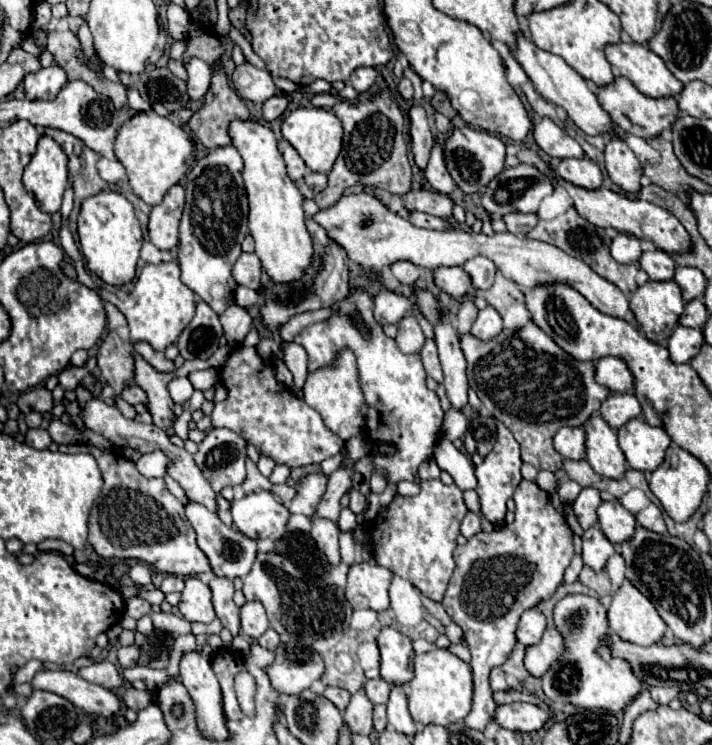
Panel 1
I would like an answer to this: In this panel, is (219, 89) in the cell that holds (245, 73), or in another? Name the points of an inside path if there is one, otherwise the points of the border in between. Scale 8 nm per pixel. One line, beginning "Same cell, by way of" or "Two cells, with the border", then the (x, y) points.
Two cells, with the border (229, 78), (231, 80), (231, 85), (233, 86), (233, 89), (238, 93), (238, 96), (240, 96), (240, 98), (243, 98), (248, 103)

